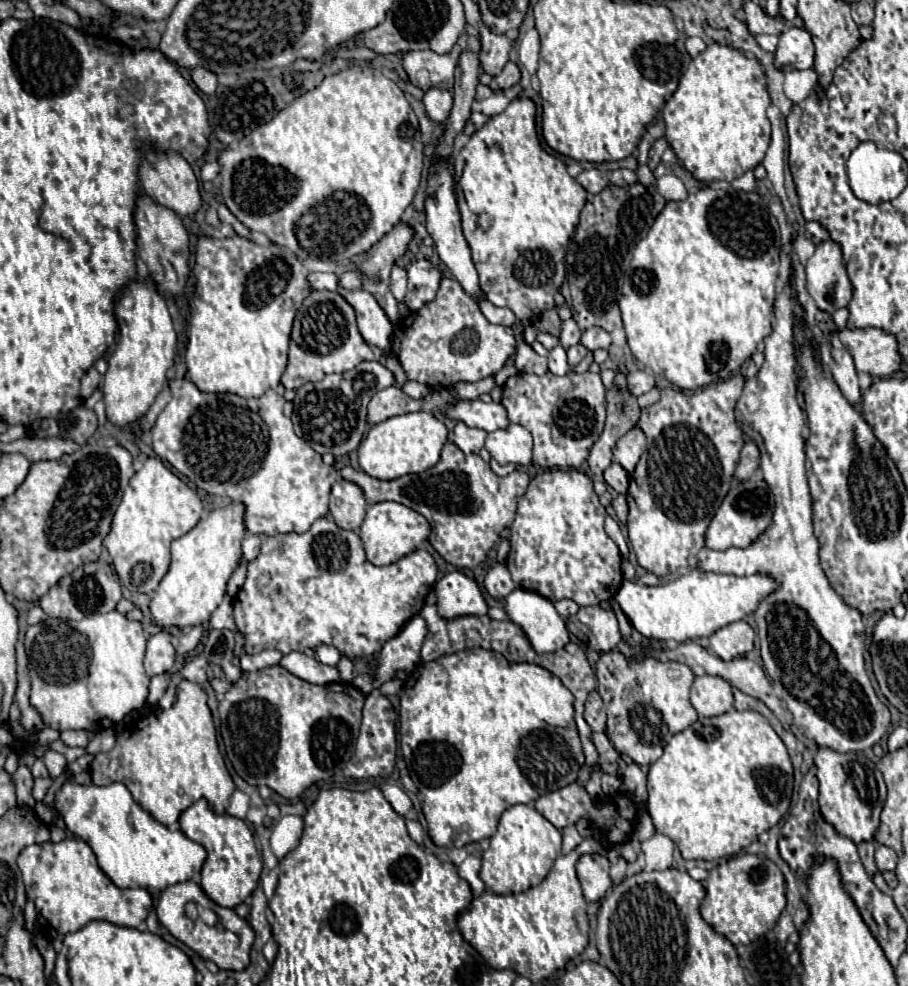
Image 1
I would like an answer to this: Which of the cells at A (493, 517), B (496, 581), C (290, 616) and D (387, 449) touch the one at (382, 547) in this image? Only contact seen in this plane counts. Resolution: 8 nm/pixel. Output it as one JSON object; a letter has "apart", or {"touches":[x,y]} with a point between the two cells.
{"A":{"touches":[410,508]},"B":"apart","C":{"touches":[381,565]},"D":"apart"}

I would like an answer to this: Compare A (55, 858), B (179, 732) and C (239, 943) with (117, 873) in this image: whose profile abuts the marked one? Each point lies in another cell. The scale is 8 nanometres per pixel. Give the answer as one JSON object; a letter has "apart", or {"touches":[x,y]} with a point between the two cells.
{"A":{"touches":[104,872]},"B":{"touches":[134,800]},"C":{"touches":[175,884]}}

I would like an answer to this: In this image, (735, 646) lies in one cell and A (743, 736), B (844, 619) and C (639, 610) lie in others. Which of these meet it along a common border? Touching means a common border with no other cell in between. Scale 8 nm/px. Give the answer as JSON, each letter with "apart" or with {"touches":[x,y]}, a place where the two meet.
{"A":"apart","B":{"touches":[755,633]},"C":{"touches":[727,624]}}

